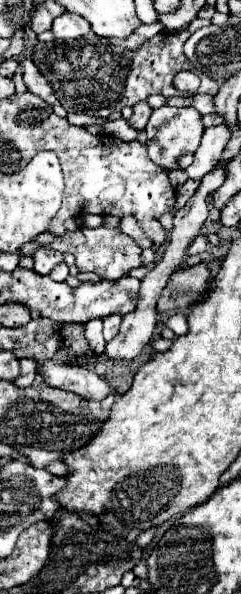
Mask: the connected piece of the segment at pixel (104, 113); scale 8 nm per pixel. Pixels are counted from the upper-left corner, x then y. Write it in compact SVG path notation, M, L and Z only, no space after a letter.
M196 18L182 32L156 34L136 52L112 46L108 40L98 38L92 32L76 40L54 40L48 44L38 42L32 60L42 72L42 76L50 82L56 98L68 112L108 118L112 112L122 110L124 106L134 106L146 100L150 94L178 96L178 90L172 84L174 76L180 70L192 70L192 64L186 60L182 46L192 32L210 24L210 20Z

